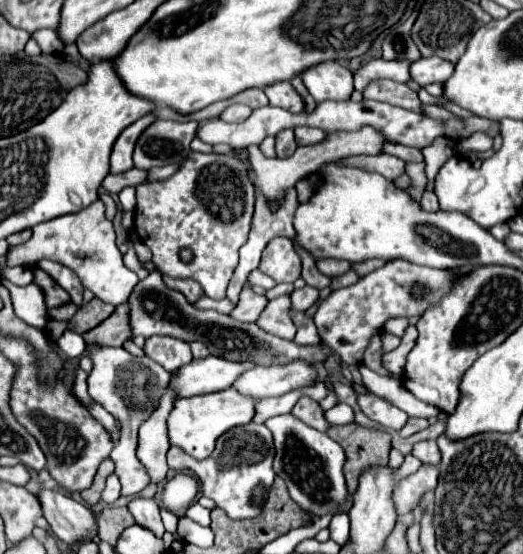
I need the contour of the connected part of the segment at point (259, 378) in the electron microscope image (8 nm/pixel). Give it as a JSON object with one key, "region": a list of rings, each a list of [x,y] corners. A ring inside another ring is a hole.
{"region":[[[294,361],[286,367],[252,367],[234,381],[234,389],[240,389],[244,397],[278,397],[296,387],[312,385],[316,371],[310,363]]]}

